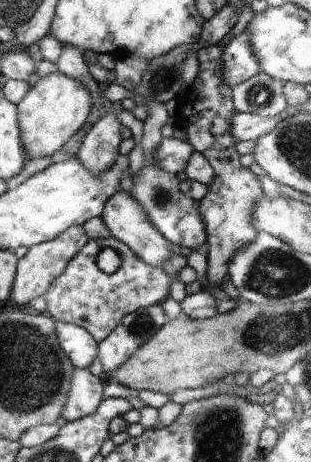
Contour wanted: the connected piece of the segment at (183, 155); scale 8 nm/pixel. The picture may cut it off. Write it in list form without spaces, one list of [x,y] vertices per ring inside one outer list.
[[[174,137],[164,138],[155,151],[158,165],[169,174],[183,172],[194,148],[184,140]]]

